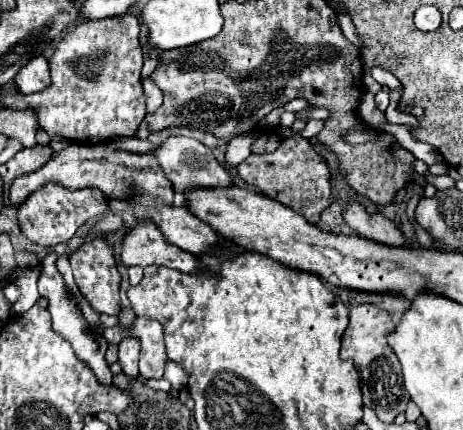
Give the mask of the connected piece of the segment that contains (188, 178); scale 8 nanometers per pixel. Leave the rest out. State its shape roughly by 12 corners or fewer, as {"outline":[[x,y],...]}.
{"outline":[[170,136],[150,152],[180,192],[230,186],[210,148]]}

